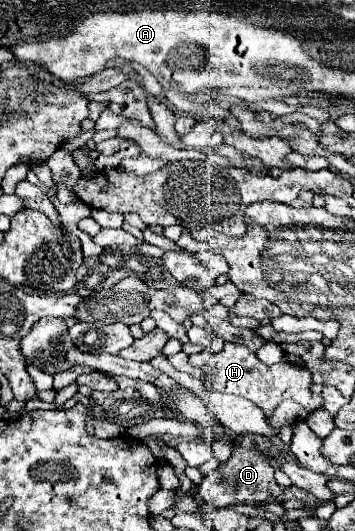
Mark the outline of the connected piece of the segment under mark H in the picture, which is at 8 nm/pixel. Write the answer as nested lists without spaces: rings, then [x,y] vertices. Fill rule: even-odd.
[[[225,343],[223,351],[219,351],[219,353],[209,353],[209,351],[195,353],[189,357],[189,361],[193,367],[203,371],[207,389],[245,397],[245,399],[253,401],[265,413],[265,417],[271,417],[275,407],[285,399],[293,399],[293,401],[301,403],[307,413],[313,413],[323,407],[323,399],[311,391],[313,377],[311,377],[311,371],[307,371],[307,367],[299,367],[299,365],[293,365],[287,361],[281,361],[281,363],[275,363],[269,367],[269,365],[261,363],[253,351],[249,351],[247,347],[243,347],[239,343]]]

